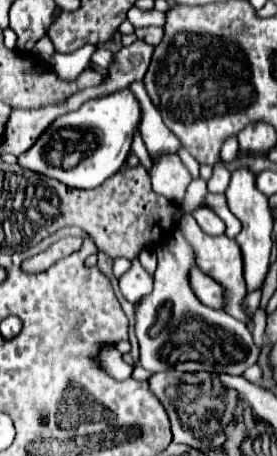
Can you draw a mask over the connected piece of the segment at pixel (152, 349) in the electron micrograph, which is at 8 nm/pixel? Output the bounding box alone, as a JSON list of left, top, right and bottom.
[135,230,259,374]

